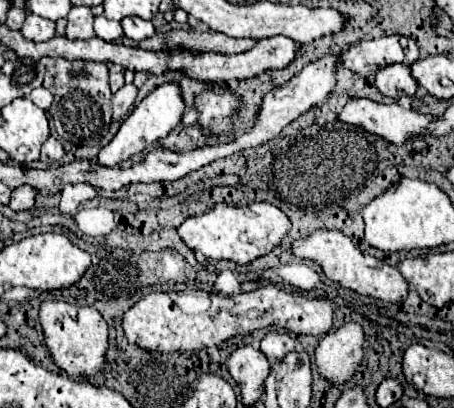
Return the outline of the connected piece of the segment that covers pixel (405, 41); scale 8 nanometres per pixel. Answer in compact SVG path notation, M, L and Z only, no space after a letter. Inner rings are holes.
M390 35L390 37L360 41L358 45L342 53L342 59L344 67L348 67L358 75L368 77L392 63L412 65L414 61L420 59L420 47L410 37Z

